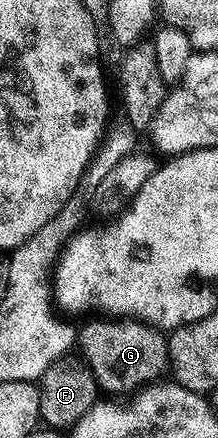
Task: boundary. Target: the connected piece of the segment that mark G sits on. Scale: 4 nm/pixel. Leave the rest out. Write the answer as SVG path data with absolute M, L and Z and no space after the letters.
M99 320L77 334L77 350L98 382L98 389L134 392L164 377L168 369L167 340L160 331L134 320Z

